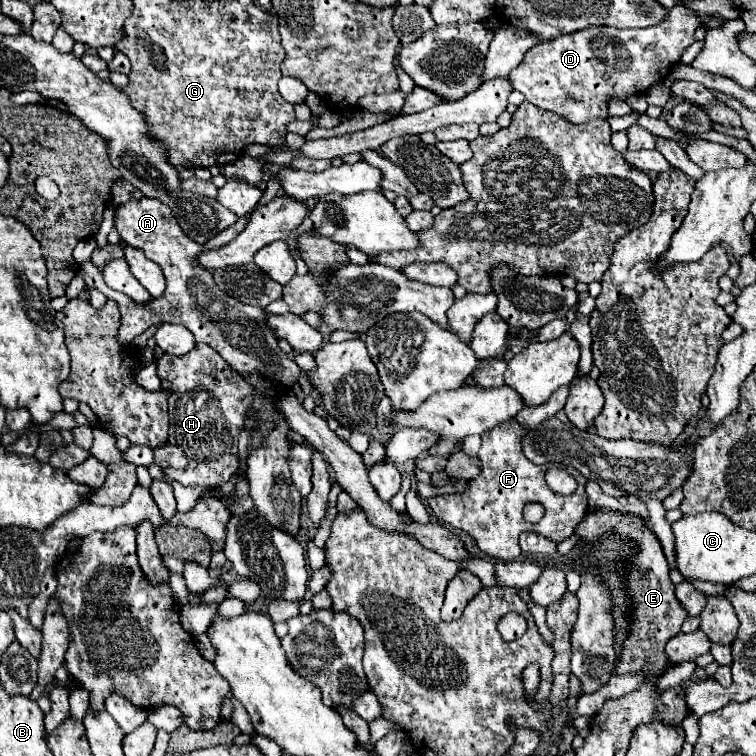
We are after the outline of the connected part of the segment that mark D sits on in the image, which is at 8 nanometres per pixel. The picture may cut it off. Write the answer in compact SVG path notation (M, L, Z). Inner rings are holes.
M674 6L668 16L652 28L618 30L588 28L540 42L524 54L524 60L510 72L514 90L522 92L538 108L556 112L572 122L608 118L608 98L628 98L646 92L652 84L666 78L682 52L696 40L694 32L700 18L684 8Z

